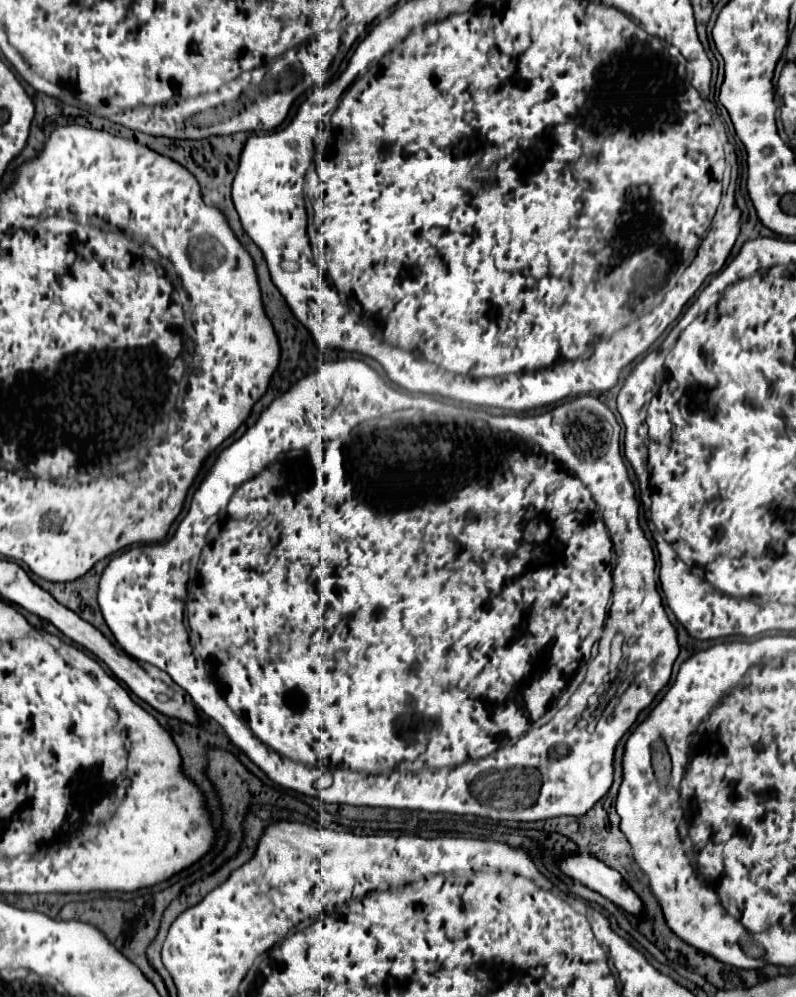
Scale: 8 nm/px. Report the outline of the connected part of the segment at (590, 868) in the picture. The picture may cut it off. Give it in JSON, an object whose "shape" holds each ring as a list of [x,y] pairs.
{"shape":[[[587,852],[571,854],[561,860],[561,870],[571,876],[573,880],[585,884],[587,888],[599,892],[601,896],[615,902],[619,908],[623,908],[627,914],[643,916],[645,908],[641,898],[629,888],[629,884],[623,880],[623,876],[597,860],[595,856]]]}

